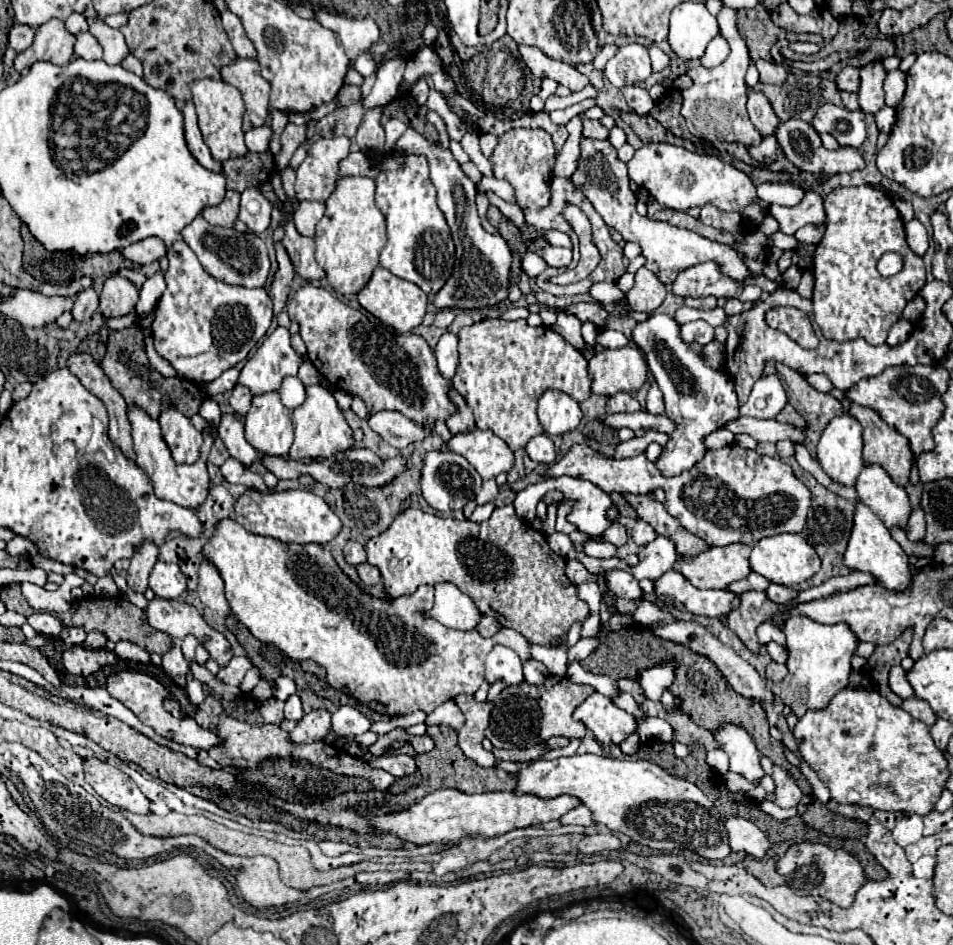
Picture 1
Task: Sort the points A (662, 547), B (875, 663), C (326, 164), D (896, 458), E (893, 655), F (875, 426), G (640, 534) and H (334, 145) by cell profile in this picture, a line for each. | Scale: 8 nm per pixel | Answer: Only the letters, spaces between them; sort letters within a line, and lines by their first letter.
A
B E
C H
D F
G

